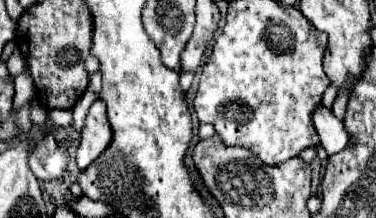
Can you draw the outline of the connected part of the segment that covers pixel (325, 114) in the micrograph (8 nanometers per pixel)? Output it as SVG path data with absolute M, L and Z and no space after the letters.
M320 107L318 113L314 113L312 121L314 121L314 127L320 135L322 147L326 149L328 155L342 151L348 145L348 133L346 133L344 125L342 125L342 121L338 121L334 117L334 113L330 109Z

